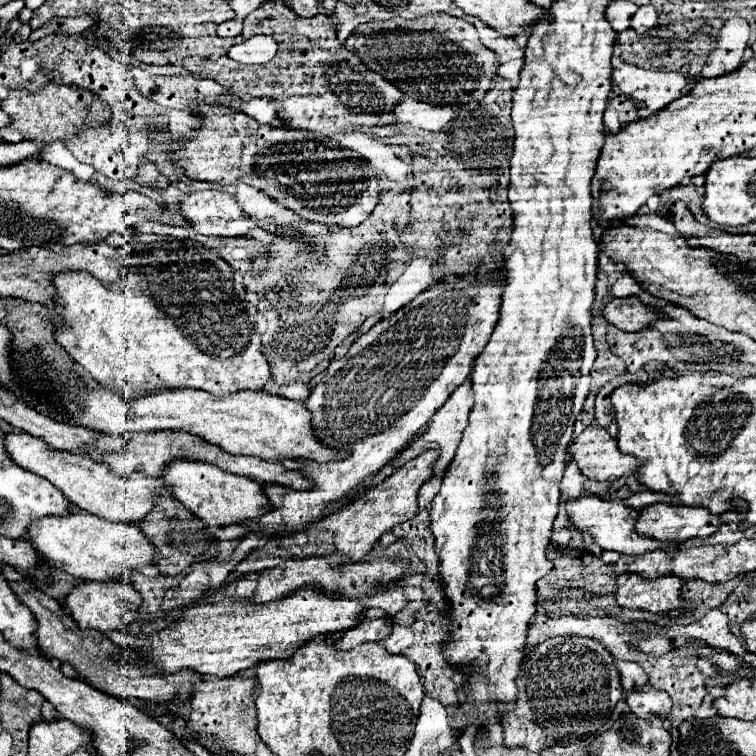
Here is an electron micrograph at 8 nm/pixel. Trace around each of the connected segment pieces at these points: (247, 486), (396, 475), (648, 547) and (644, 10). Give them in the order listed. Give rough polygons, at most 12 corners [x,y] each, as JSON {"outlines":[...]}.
{"outlines":[[[175,460],[163,480],[209,526],[273,510],[259,482]],[[427,450],[383,484],[305,528],[267,540],[227,582],[287,558],[361,562],[417,514],[439,454]],[[583,494],[565,502],[579,532],[603,550],[637,556],[673,542],[635,534],[639,512]],[[641,6],[631,18],[639,34],[657,26],[657,10]]]}

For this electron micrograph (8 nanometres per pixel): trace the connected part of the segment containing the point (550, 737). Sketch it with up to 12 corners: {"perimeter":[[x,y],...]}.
{"perimeter":[[557,636],[523,662],[505,746],[589,742],[621,700],[609,650]]}

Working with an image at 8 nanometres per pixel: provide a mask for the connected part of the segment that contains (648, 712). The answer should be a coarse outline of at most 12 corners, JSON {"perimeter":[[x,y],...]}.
{"perimeter":[[651,686],[627,696],[639,718],[667,718],[671,698]]}

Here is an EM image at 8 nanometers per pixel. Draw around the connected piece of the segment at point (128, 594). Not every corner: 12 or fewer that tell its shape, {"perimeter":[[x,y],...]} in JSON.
{"perimeter":[[79,582],[67,608],[81,630],[127,630],[131,584]]}

